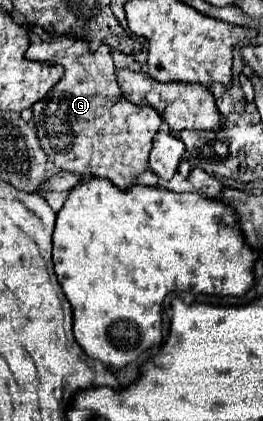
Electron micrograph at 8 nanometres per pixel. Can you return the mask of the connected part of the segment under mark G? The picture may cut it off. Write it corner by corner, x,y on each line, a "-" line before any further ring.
32,25
30,47
26,55
28,59
34,59
34,61
40,59
40,61
50,61
50,63
60,63
66,69
64,77
52,87
52,91
42,101
32,105
38,141
44,153
48,155
48,159
52,159
60,171
78,173
78,175
84,175
84,179
104,177
104,179
110,179
118,189
128,189
140,173
148,171
152,139
162,125
162,117
156,109
134,105
122,95
116,83
116,69
112,63
110,47
100,45
96,51
92,51
88,41
76,35
56,35
56,33
44,31
38,25

